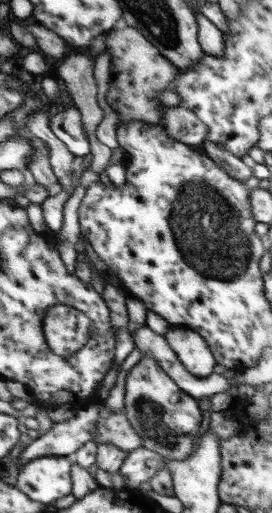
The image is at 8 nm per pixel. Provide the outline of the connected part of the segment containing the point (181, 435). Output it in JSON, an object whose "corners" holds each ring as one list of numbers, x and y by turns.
{"corners":[[142,355,138,364,130,370,125,386,123,409,135,432,142,438,142,446,159,453,168,460,188,459,193,453,192,443,202,423,202,411,195,397,190,396,189,392,182,391,181,386,160,366,153,355]]}

